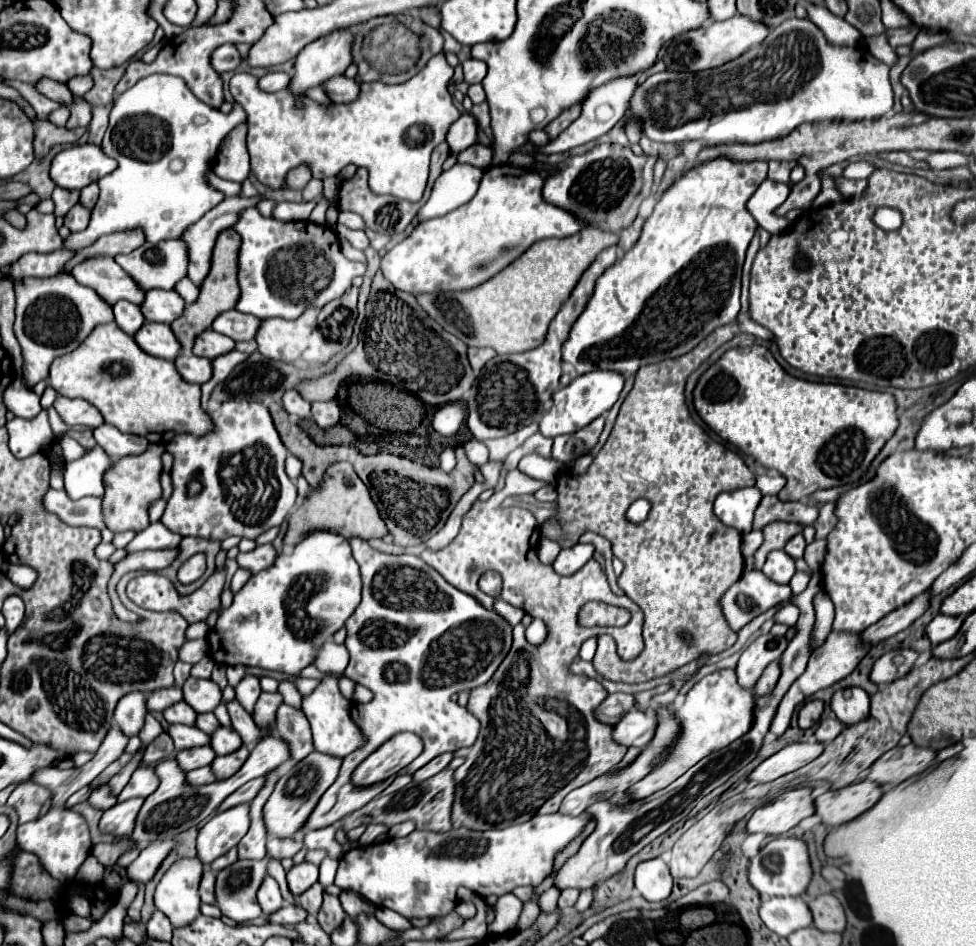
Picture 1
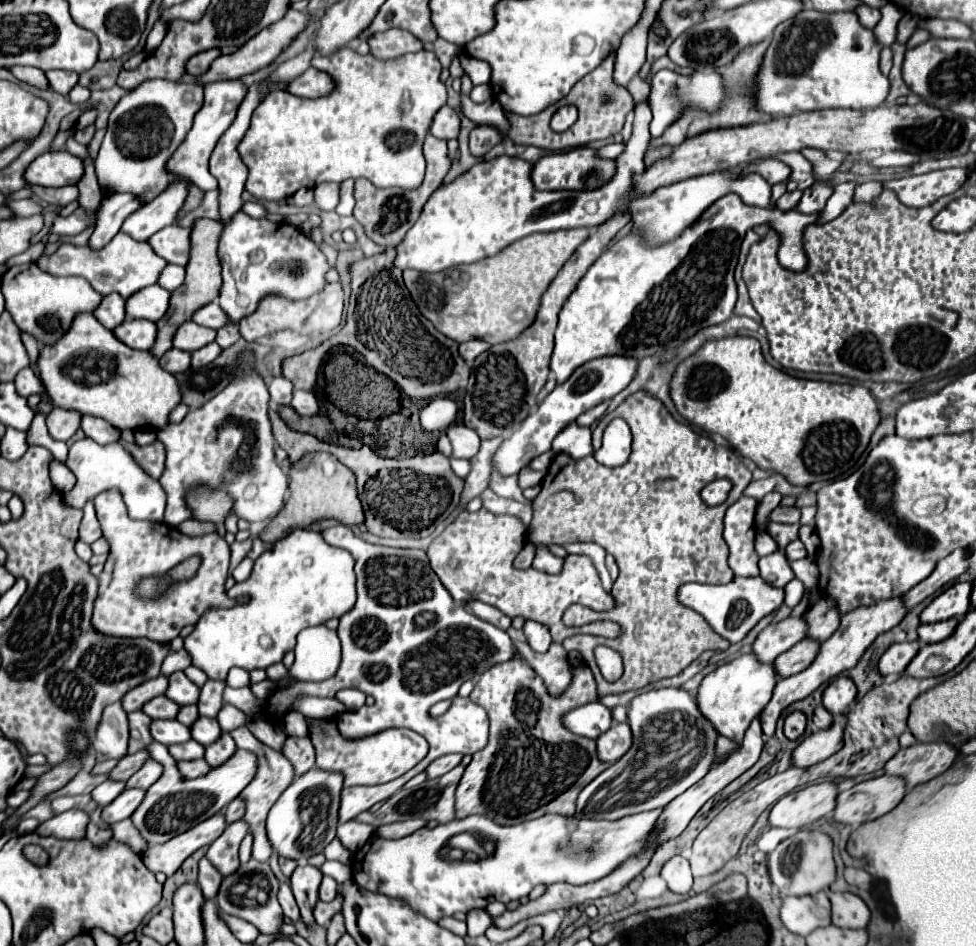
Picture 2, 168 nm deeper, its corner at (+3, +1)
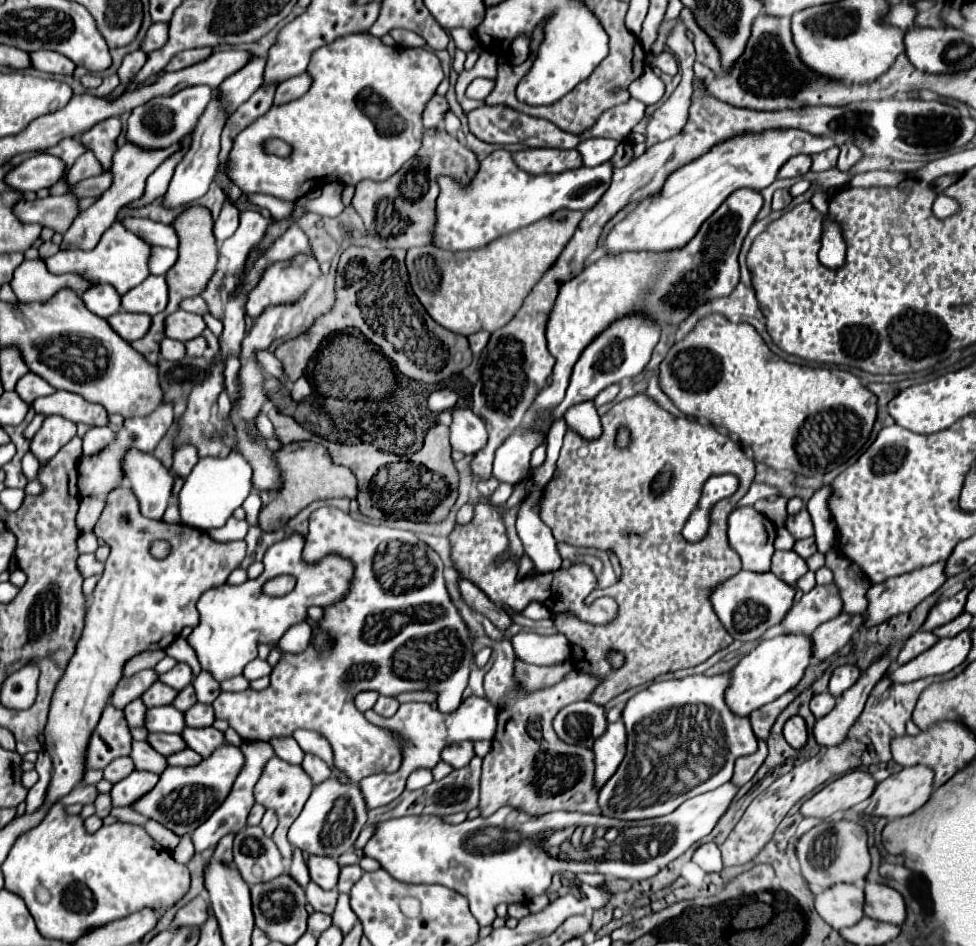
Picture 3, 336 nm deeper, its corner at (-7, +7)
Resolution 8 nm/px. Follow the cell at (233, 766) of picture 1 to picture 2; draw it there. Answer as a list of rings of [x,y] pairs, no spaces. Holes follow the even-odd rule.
[[[223,734],[215,744],[205,748],[205,760],[211,768],[217,768],[217,766],[225,764],[235,754],[235,750],[237,750],[235,740],[229,734]]]

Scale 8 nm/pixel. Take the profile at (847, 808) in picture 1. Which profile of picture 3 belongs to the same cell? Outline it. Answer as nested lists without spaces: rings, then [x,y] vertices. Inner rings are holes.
[[[927,766],[903,768],[877,784],[865,814],[885,816],[889,820],[913,814],[929,800],[933,792],[933,776],[933,770]]]

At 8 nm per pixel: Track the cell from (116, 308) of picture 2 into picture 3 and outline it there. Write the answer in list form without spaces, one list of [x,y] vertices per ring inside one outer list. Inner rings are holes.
[[[91,284],[85,292],[79,294],[83,304],[97,316],[107,318],[121,308],[121,296],[109,284]]]

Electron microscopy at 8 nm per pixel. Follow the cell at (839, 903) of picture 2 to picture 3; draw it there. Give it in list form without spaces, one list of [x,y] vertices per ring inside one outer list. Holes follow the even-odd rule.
[[[867,884],[865,886],[865,916],[901,926],[905,922],[907,910],[903,896],[885,884]]]

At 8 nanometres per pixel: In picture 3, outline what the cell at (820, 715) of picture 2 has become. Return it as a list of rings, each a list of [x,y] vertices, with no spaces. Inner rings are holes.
[[[821,692],[821,694],[815,694],[813,700],[811,700],[811,712],[815,718],[823,718],[825,714],[829,714],[833,708],[835,708],[835,698],[829,694],[829,692]]]

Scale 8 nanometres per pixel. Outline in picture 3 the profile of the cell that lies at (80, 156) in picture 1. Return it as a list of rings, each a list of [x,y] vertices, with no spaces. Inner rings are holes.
[[[39,154],[11,168],[5,174],[5,184],[19,192],[27,192],[27,190],[37,192],[39,188],[49,188],[57,184],[59,178],[63,176],[63,170],[65,170],[65,164],[59,158]]]

